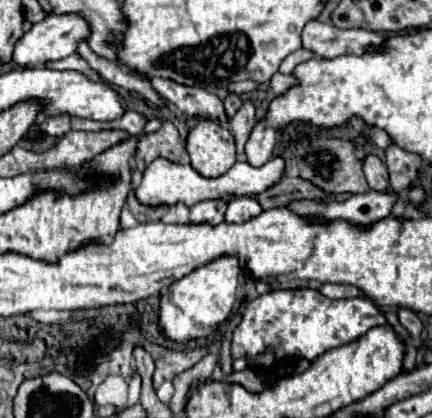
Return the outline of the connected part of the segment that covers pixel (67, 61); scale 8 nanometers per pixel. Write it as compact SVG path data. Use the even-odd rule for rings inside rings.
M72 54L72 56L62 58L62 60L56 60L56 62L46 62L44 66L50 66L52 70L60 70L60 72L64 72L64 70L74 70L74 72L80 72L80 74L88 76L88 80L96 80L96 82L100 82L100 84L108 84L108 82L106 82L98 72L94 72L94 70L90 68L90 64L88 64L84 58L80 58L78 54Z

